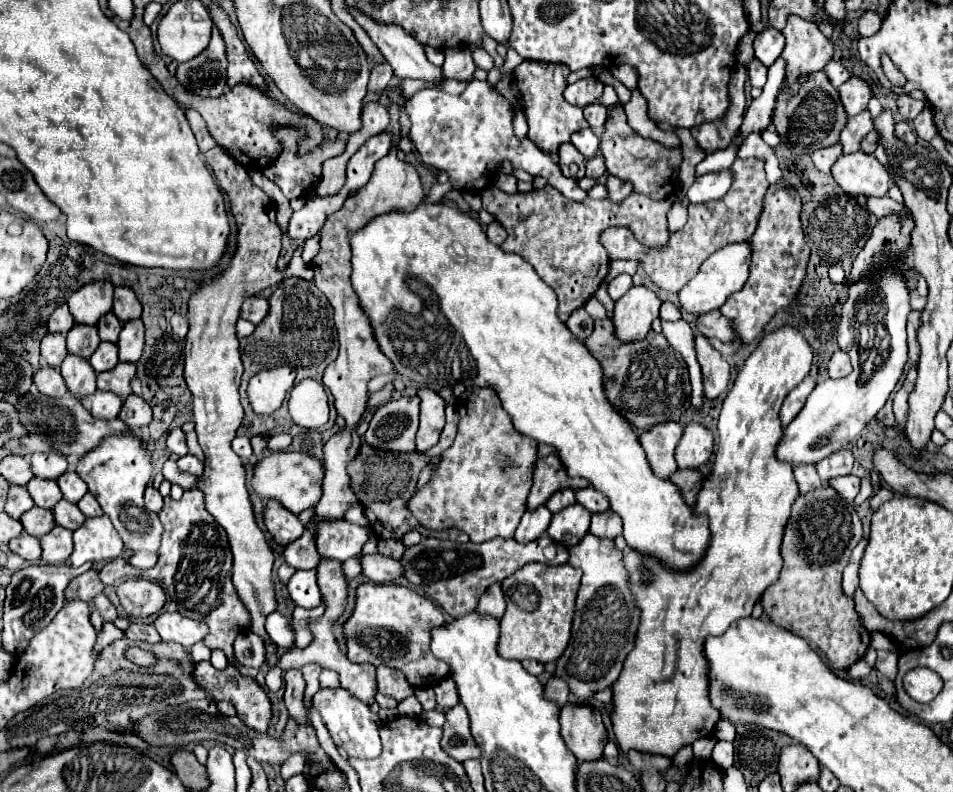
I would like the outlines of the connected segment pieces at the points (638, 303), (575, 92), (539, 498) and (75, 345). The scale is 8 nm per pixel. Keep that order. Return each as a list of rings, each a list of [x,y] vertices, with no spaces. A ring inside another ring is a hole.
[[[632,287],[614,305],[614,335],[622,343],[644,339],[650,331],[652,321],[658,317],[662,301],[654,291],[646,287]]]
[[[580,79],[580,81],[566,87],[564,99],[568,103],[572,103],[572,105],[586,107],[586,105],[594,103],[602,95],[602,87],[604,85],[598,79]]]
[[[556,453],[538,459],[536,471],[534,471],[534,485],[528,495],[528,509],[536,509],[538,505],[544,505],[548,497],[558,489],[582,489],[590,483],[580,477],[570,477],[564,469],[564,463]]]
[[[76,323],[68,333],[68,353],[80,355],[84,359],[88,359],[92,355],[92,351],[98,347],[100,337],[98,337],[98,329],[94,325],[80,325]]]

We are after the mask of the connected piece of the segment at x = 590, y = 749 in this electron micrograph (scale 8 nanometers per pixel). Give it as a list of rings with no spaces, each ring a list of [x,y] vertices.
[[[566,703],[560,709],[560,735],[578,761],[594,761],[602,757],[608,741],[606,727],[598,711],[584,703]]]

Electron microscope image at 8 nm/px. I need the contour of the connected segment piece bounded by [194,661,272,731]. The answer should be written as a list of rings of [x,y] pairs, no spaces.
[[[200,661],[200,663],[196,663],[194,679],[200,687],[204,687],[212,695],[214,701],[230,701],[236,707],[238,717],[248,727],[252,727],[256,731],[268,731],[268,723],[272,719],[272,701],[270,701],[266,689],[254,677],[242,675],[240,669],[232,663],[228,663],[224,669],[216,669],[216,667],[212,667],[210,661]]]

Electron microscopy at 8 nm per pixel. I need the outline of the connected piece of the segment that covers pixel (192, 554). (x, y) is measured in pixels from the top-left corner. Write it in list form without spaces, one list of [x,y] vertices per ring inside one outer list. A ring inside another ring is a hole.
[[[198,487],[186,489],[179,501],[171,497],[164,500],[164,507],[158,513],[164,527],[162,543],[158,549],[158,563],[142,571],[122,565],[122,557],[118,557],[100,569],[100,581],[104,581],[104,585],[116,585],[116,581],[124,581],[130,577],[156,581],[178,605],[178,613],[204,621],[208,625],[210,633],[204,637],[206,647],[222,649],[226,657],[234,661],[232,643],[242,631],[250,627],[250,613],[232,585],[232,553],[226,531],[206,511],[204,495]]]

